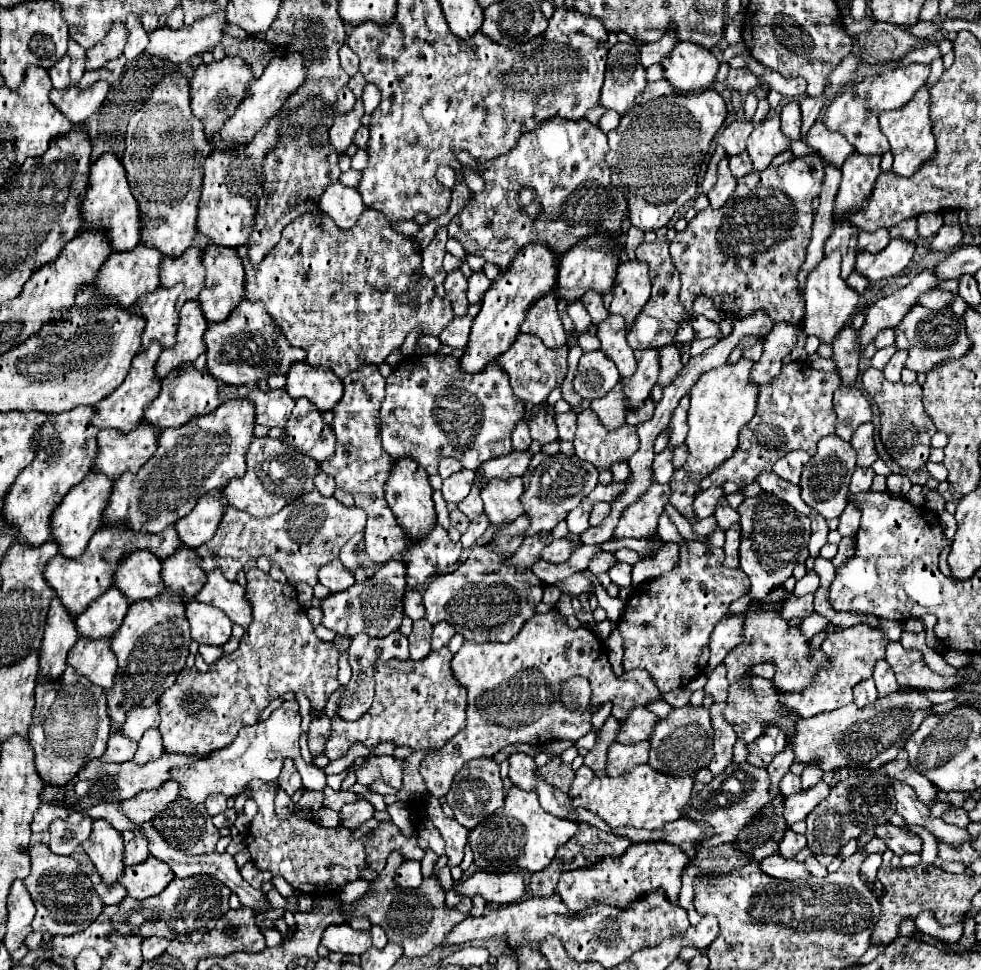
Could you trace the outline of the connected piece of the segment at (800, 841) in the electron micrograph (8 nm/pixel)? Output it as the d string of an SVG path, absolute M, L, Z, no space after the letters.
M789 829L785 833L785 837L783 837L783 841L779 843L779 851L783 853L783 857L795 857L805 845L807 845L805 835L799 835L799 833L795 833L795 831Z

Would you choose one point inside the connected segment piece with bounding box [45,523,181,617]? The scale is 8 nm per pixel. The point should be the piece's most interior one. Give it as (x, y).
(78, 581)

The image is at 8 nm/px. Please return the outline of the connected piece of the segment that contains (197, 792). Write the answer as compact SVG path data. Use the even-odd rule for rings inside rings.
M287 701L277 711L273 711L267 721L257 723L253 727L241 727L239 737L227 747L213 751L207 757L201 757L195 763L189 763L185 767L175 767L169 773L171 773L171 779L179 783L179 795L183 799L189 799L193 803L203 803L207 795L211 793L223 793L225 797L237 797L245 789L245 785L251 783L253 779L275 781L281 773L283 759L291 757L297 765L297 771L303 777L303 787L313 789L313 791L323 791L325 773L323 769L309 765L301 759L299 735L301 735L299 705L297 701Z

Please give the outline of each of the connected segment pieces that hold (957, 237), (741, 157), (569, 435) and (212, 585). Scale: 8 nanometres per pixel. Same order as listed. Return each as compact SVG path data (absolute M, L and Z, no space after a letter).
M943 225L931 241L931 251L949 253L959 245L959 241L961 241L961 227L959 225Z
M747 151L729 157L729 167L731 167L731 171L733 171L733 175L735 175L737 179L753 173L753 165L751 165L751 161L749 161L749 153L747 153Z
M573 411L563 413L563 415L555 415L555 423L557 423L557 429L559 429L559 439L573 441L575 421L577 421L577 415Z
M213 569L207 573L207 583L201 587L195 599L199 603L221 609L233 623L241 627L247 627L251 623L253 609L249 605L245 587L241 587L237 581L227 581L221 569Z

